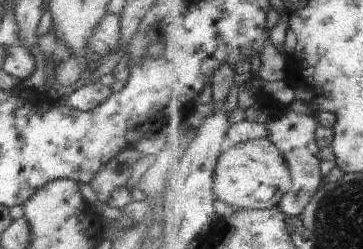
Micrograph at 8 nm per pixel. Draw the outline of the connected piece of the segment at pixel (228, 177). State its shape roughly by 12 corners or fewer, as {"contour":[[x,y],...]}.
{"contour":[[269,137],[227,147],[215,195],[238,209],[280,206],[294,184]]}

